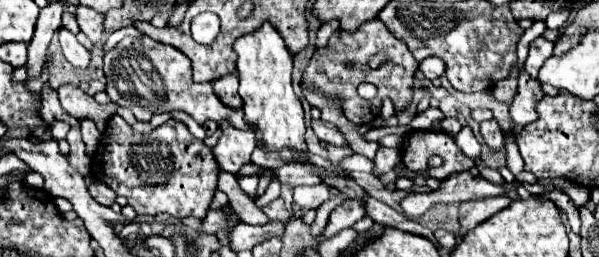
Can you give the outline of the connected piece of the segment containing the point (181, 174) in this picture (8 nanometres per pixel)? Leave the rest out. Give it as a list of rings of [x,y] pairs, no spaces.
[[[177,123],[173,129],[175,131],[171,143],[159,141],[155,145],[135,147],[133,139],[103,141],[93,155],[91,175],[97,181],[109,185],[117,195],[127,197],[129,205],[139,215],[169,213],[179,219],[203,219],[217,191],[217,161],[213,161],[211,149],[203,145],[203,141],[197,141],[185,125]]]

